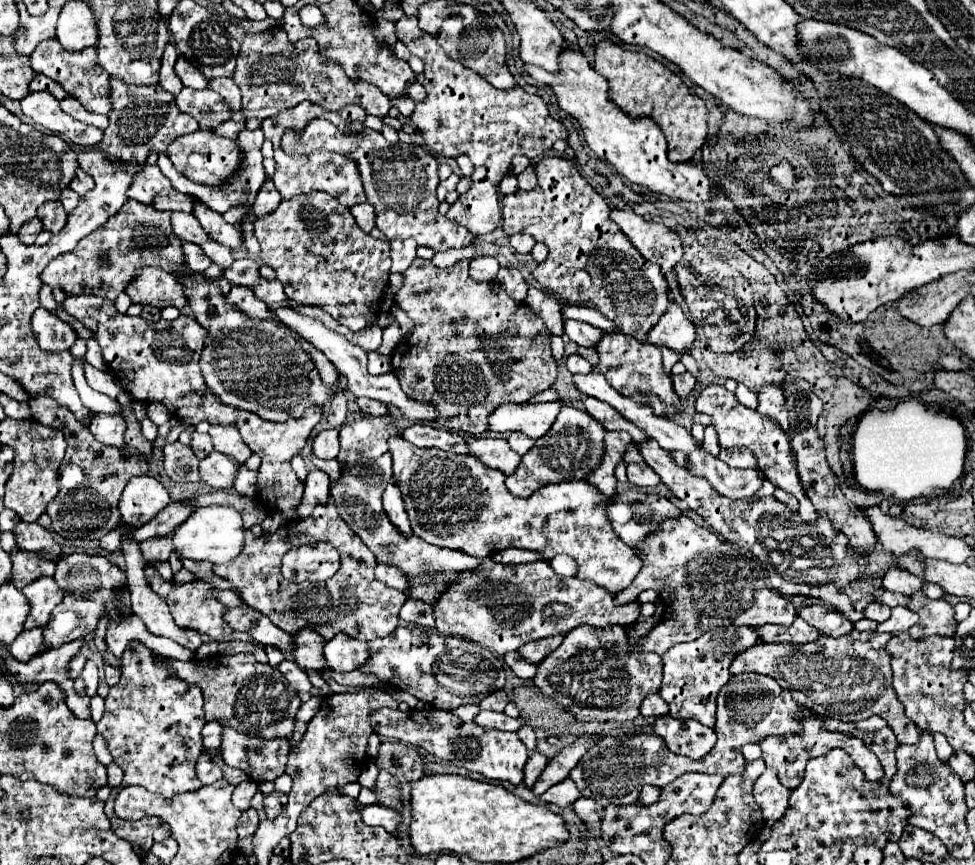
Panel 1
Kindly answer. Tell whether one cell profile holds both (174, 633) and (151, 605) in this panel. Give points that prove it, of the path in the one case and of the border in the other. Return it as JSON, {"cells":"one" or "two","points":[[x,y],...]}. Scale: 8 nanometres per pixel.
{"cells":"one","points":[[162,618]]}

